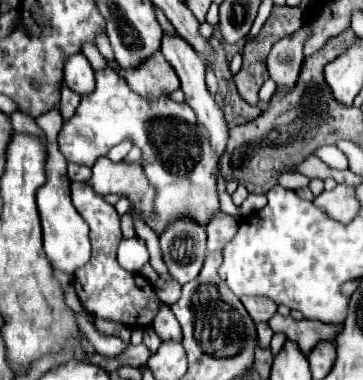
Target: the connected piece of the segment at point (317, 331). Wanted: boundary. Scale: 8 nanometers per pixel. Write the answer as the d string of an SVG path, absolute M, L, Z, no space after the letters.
M278 313L268 321L268 325L274 333L278 333L278 331L286 333L286 337L290 341L298 343L298 347L304 353L310 353L310 349L318 341L326 341L326 339L334 341L334 337L338 333L338 327L342 327L342 325L326 325L322 321L310 321L310 319L296 321L292 317L282 317Z

